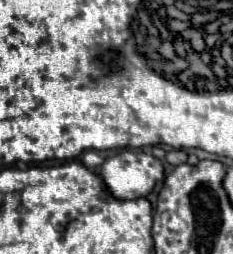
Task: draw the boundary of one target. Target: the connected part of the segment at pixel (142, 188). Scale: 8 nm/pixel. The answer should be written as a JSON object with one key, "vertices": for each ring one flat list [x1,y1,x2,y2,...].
{"vertices":[[121,150,101,166,103,182,109,192,121,200,147,196,165,176,163,162,143,150]]}

